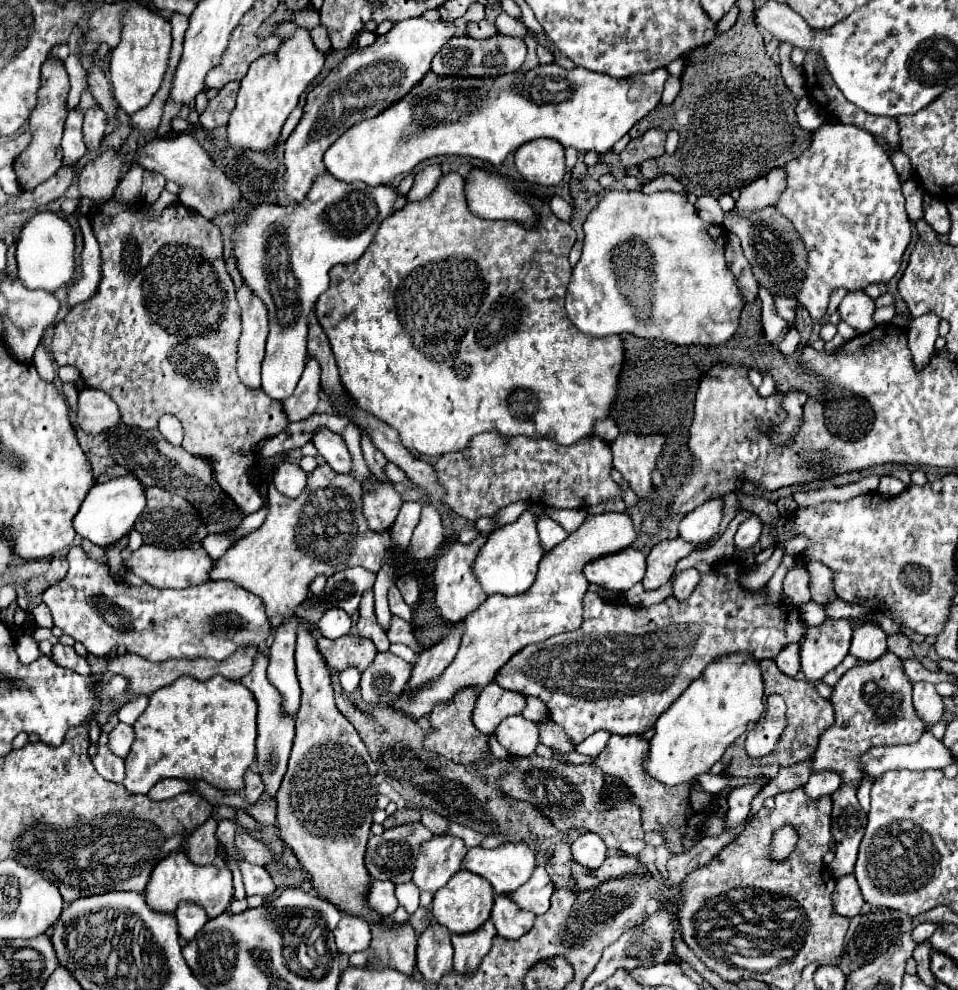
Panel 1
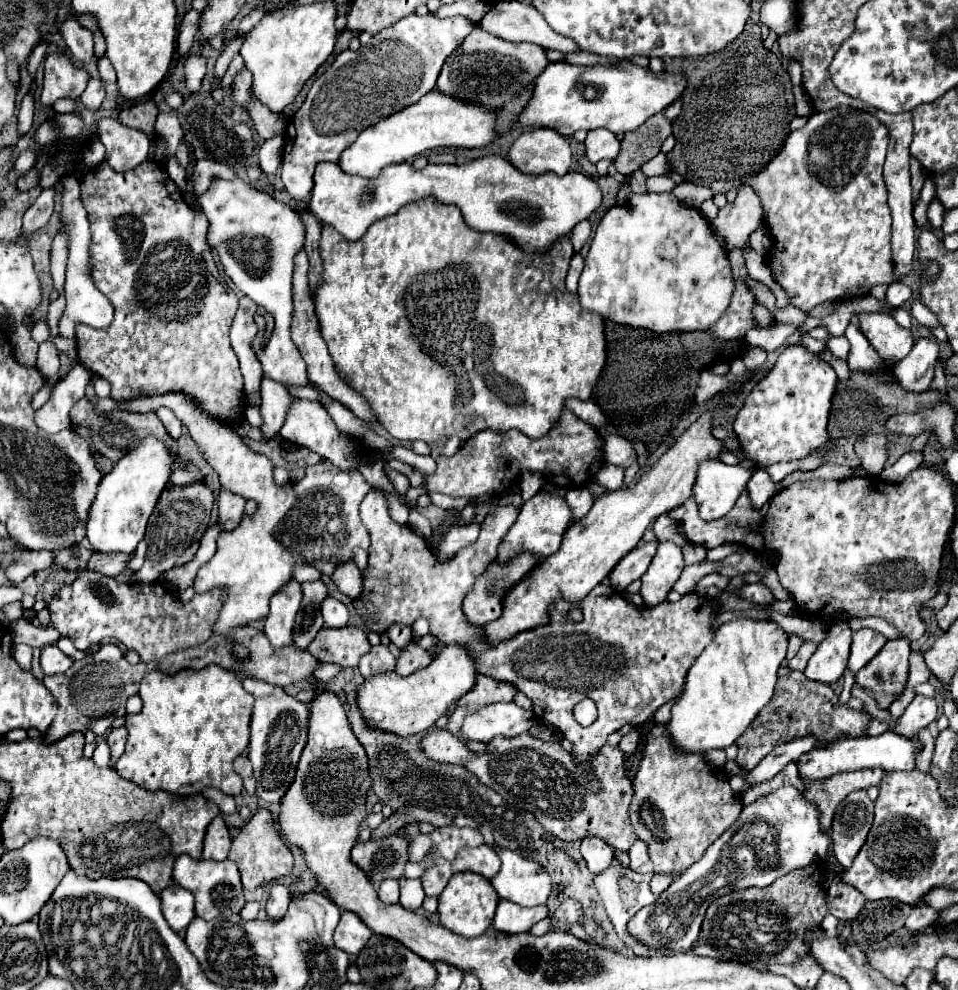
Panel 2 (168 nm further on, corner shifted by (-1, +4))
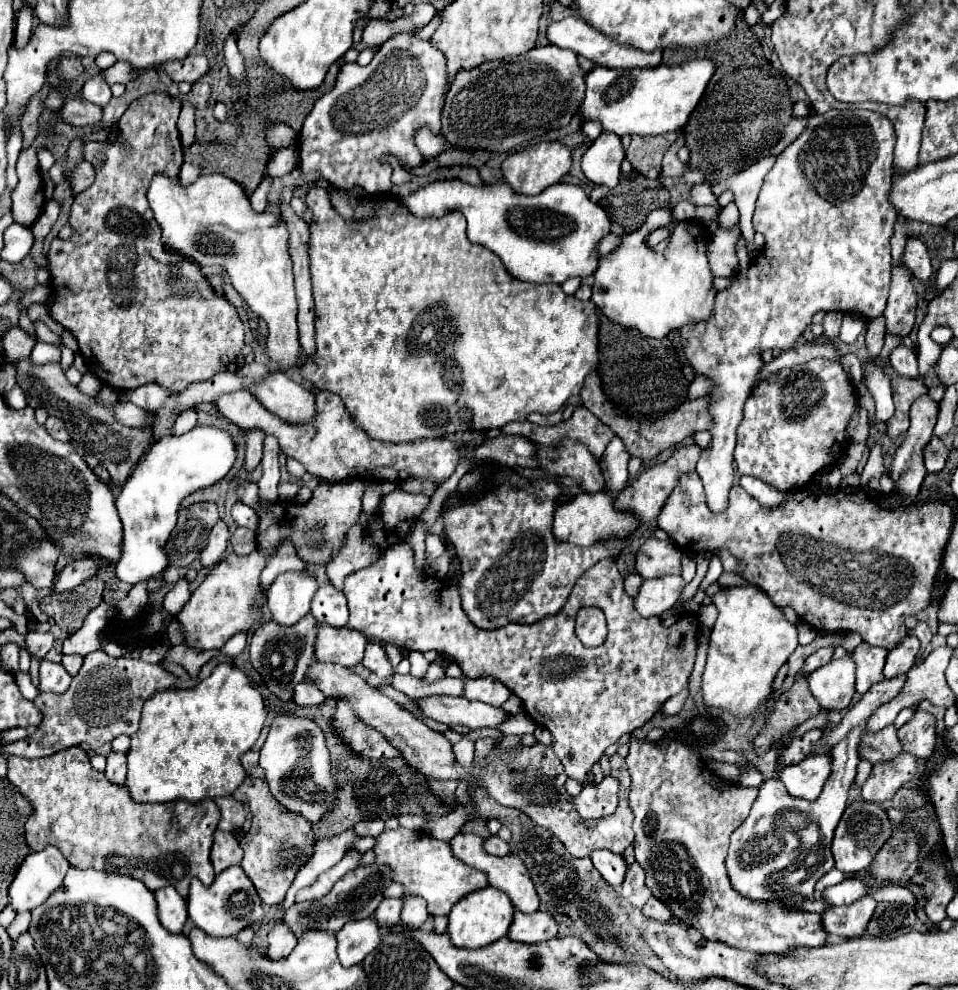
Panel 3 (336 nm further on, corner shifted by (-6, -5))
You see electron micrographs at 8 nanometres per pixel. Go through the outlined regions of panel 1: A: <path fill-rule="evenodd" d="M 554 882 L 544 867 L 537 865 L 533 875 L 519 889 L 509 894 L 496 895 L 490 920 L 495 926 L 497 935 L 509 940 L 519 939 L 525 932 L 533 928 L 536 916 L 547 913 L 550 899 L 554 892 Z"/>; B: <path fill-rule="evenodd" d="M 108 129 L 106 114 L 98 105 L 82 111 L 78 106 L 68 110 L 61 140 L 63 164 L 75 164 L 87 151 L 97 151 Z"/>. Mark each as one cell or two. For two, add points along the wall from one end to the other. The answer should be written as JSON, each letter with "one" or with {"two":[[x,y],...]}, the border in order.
{"A":{"two":[[509,894],[521,908],[528,910],[535,916]]},"B":{"two":[[84,111],[81,133],[82,142],[87,150]]}}

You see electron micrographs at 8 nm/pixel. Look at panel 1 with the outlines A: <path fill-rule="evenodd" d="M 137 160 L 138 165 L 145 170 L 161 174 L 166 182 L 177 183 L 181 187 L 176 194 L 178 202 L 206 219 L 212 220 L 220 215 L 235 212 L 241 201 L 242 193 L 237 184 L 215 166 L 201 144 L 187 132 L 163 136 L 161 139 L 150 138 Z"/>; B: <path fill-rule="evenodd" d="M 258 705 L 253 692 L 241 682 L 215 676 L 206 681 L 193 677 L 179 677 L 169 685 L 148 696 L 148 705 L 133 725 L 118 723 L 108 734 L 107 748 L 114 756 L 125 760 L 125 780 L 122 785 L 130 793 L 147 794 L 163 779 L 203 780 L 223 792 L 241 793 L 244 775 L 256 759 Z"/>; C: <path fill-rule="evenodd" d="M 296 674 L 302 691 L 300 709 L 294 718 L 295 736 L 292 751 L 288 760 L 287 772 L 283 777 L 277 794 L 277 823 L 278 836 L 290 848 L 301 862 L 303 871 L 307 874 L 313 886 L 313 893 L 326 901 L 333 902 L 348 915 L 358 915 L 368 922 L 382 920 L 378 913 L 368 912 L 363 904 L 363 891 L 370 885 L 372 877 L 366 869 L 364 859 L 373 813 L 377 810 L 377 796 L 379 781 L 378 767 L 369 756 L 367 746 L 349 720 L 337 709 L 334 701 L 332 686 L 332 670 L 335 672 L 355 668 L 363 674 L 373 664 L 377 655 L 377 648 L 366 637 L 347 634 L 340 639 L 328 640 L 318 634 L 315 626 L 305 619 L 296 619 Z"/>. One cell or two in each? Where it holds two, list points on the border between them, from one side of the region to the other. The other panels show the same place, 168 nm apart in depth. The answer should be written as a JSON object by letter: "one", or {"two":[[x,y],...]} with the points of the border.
{"A":"one","B":{"two":[[133,725],[133,741],[125,759]]},"C":{"two":[[319,635],[316,639],[317,648],[331,670]]}}

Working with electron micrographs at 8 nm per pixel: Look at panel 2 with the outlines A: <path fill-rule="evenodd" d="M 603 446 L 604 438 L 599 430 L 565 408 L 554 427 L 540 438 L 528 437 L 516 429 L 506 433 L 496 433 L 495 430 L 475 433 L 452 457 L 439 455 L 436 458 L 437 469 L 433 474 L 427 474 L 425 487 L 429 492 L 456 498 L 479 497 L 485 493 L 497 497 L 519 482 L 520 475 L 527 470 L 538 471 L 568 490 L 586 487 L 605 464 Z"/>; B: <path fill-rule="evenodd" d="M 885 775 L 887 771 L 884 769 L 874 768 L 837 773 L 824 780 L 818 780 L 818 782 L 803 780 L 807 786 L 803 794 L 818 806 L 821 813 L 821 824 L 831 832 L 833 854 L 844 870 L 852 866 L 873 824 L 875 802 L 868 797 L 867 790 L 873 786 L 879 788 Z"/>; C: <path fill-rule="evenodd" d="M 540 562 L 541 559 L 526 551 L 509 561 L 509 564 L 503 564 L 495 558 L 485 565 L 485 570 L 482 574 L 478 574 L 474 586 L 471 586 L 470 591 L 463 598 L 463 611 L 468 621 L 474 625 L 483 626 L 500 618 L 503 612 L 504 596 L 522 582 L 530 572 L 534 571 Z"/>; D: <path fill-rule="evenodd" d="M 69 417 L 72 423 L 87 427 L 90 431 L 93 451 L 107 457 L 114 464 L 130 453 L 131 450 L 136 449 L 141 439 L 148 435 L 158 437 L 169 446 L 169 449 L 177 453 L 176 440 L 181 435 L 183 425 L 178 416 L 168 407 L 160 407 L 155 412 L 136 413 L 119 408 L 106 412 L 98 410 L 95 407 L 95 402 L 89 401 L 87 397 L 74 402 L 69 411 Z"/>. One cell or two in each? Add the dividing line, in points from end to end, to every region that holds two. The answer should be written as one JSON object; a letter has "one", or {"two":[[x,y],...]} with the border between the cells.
{"A":"one","B":{"two":[[866,790],[863,788],[853,790],[837,805],[832,815],[830,829]]},"C":"one","D":{"two":[[155,412],[166,432],[175,440]]}}

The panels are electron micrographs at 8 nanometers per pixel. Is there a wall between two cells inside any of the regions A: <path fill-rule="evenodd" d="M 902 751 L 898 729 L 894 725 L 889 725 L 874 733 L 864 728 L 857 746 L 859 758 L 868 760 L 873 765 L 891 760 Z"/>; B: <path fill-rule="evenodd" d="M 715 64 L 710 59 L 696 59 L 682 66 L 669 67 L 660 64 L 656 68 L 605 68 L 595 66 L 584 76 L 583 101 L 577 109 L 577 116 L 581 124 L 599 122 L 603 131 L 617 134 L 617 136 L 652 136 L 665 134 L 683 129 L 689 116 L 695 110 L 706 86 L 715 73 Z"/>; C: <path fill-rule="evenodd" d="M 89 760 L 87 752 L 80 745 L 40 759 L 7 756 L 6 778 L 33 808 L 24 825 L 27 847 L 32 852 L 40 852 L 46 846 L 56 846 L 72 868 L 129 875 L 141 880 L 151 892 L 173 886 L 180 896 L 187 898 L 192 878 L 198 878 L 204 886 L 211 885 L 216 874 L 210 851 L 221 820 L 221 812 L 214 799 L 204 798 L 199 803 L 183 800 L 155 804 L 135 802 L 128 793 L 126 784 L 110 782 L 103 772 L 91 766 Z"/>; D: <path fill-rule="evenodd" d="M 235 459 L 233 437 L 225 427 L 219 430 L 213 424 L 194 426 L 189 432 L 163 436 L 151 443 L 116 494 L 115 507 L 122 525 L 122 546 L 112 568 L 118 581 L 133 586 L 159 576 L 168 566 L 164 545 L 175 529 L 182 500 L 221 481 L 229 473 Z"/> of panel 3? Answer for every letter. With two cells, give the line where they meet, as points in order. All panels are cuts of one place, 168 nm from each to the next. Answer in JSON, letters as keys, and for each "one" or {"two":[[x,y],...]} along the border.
{"A":"one","B":"one","C":"one","D":"one"}

